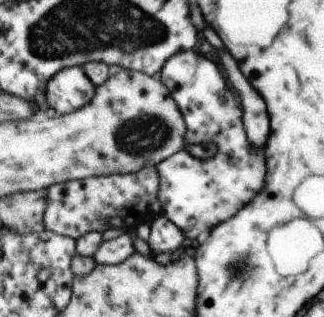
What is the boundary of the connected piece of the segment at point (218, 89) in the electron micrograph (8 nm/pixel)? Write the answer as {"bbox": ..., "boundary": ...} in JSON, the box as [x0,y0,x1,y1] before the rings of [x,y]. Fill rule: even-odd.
{"bbox":[158,49,268,242],"boundary":[[[197,49],[176,53],[164,64],[158,77],[171,90],[172,97],[175,98],[187,122],[186,145],[212,143],[216,148],[212,157],[198,159],[190,155],[185,147],[158,166],[161,176],[158,199],[162,203],[162,213],[178,225],[188,240],[201,242],[214,228],[231,220],[246,208],[248,203],[266,187],[266,173],[268,173],[266,157],[264,157],[266,149],[260,148],[258,151],[251,144],[243,120],[243,107],[240,107],[238,97],[230,89],[224,73],[220,71],[220,67],[214,63],[214,60],[206,59]]]}

